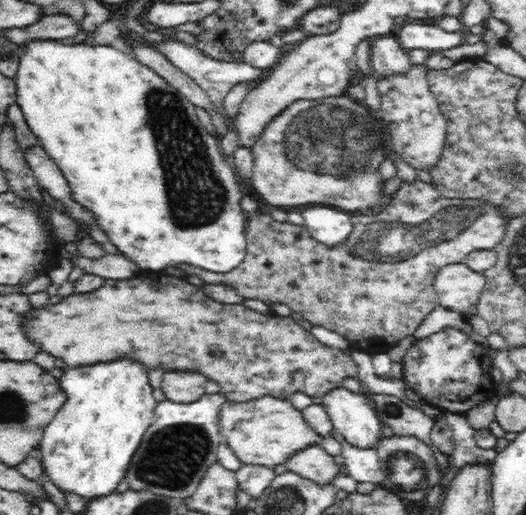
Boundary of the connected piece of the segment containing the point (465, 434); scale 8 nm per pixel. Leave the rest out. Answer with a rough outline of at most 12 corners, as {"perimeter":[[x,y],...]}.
{"perimeter":[[445,411],[453,432],[448,456],[457,471],[495,463],[497,452],[478,447],[475,428],[463,414]]}

